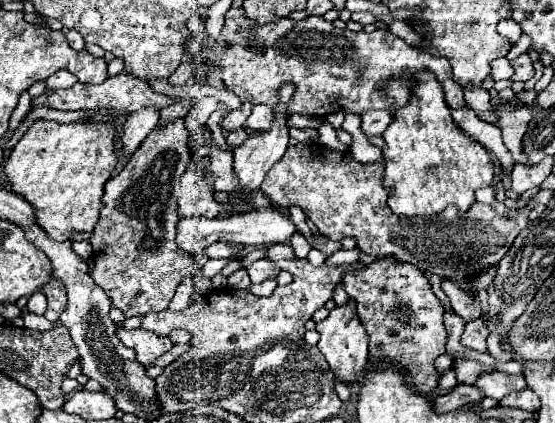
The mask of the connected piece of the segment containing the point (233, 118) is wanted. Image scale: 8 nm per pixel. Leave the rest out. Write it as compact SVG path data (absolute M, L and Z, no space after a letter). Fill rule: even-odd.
M242 103L240 109L230 111L230 113L222 119L222 129L226 129L226 131L234 131L234 129L238 129L238 127L244 127L248 115L252 113L252 107L254 107L252 103Z

